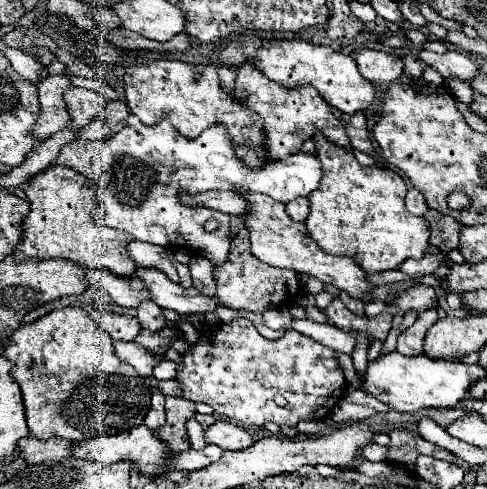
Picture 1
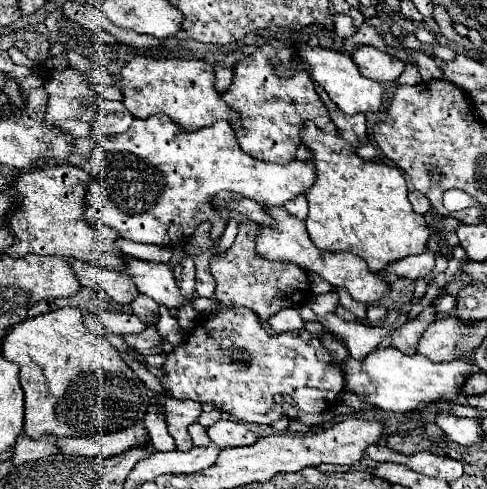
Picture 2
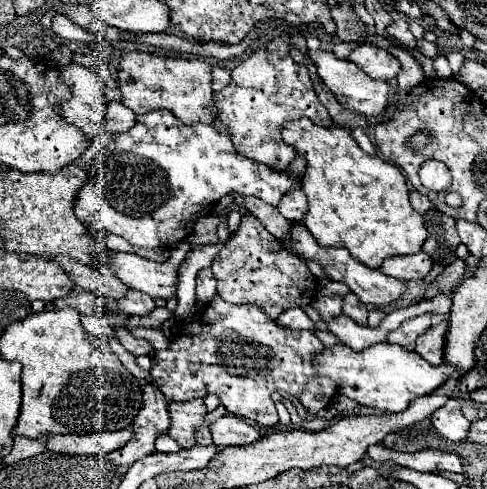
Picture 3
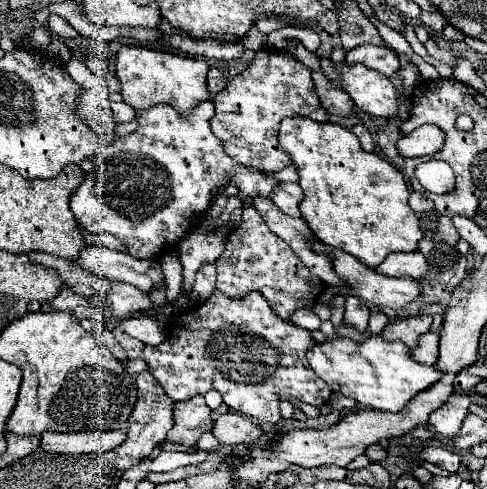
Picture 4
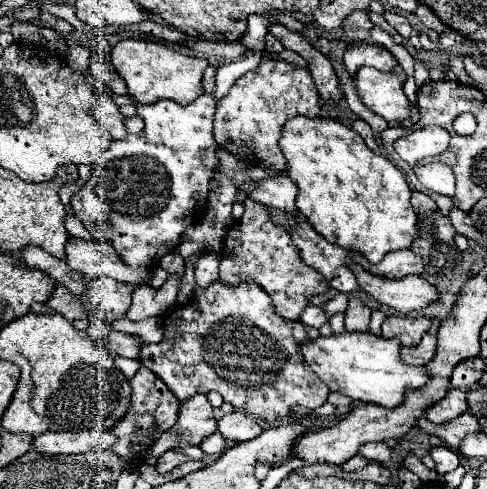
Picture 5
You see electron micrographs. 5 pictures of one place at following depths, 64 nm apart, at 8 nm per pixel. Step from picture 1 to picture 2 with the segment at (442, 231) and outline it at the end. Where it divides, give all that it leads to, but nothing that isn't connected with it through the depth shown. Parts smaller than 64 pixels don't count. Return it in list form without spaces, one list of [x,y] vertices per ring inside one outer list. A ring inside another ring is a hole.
[[[434,212],[426,214],[426,224],[430,228],[430,240],[428,240],[428,250],[434,252],[436,256],[444,256],[446,260],[452,260],[452,250],[458,246],[458,236],[456,228],[460,222],[450,216],[440,216]]]

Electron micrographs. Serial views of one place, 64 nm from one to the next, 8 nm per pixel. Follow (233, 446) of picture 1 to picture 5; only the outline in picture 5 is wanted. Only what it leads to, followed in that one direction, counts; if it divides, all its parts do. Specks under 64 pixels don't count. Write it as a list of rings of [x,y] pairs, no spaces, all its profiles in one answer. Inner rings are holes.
[[[232,412],[218,420],[218,432],[228,442],[246,442],[262,434],[262,426],[244,412]]]

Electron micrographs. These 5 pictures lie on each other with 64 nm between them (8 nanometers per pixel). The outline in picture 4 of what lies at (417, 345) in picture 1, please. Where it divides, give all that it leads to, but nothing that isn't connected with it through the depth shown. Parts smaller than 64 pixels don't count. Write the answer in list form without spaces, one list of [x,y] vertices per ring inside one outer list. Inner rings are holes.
[[[414,316],[414,318],[404,318],[394,324],[388,324],[382,332],[384,340],[400,340],[408,348],[416,348],[418,336],[428,332],[432,324],[432,316]]]

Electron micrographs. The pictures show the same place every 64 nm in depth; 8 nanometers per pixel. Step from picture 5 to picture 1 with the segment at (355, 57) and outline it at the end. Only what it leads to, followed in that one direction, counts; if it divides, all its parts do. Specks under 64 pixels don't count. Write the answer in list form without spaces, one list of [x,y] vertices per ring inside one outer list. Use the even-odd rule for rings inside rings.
[[[360,50],[356,56],[360,74],[374,84],[390,84],[402,76],[402,58],[378,50]]]

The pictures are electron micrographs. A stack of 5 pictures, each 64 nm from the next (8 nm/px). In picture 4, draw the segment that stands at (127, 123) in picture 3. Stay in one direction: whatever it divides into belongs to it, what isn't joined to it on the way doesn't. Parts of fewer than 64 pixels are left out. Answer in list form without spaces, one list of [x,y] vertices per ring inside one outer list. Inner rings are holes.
[[[114,102],[112,112],[114,112],[114,122],[116,124],[126,124],[126,122],[134,120],[134,108],[124,104],[124,102]]]

